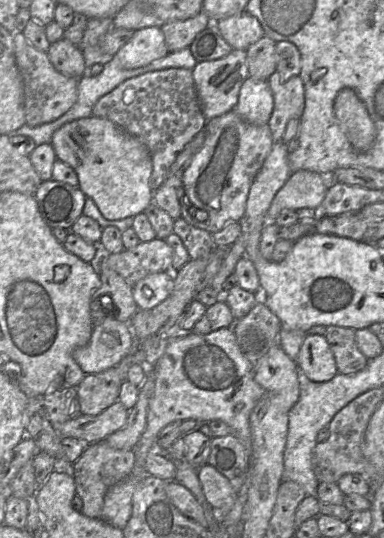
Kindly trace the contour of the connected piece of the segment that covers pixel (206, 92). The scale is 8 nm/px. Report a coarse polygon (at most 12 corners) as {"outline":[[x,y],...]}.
{"outline":[[246,50],[198,62],[192,72],[210,120],[235,108],[249,77]]}

